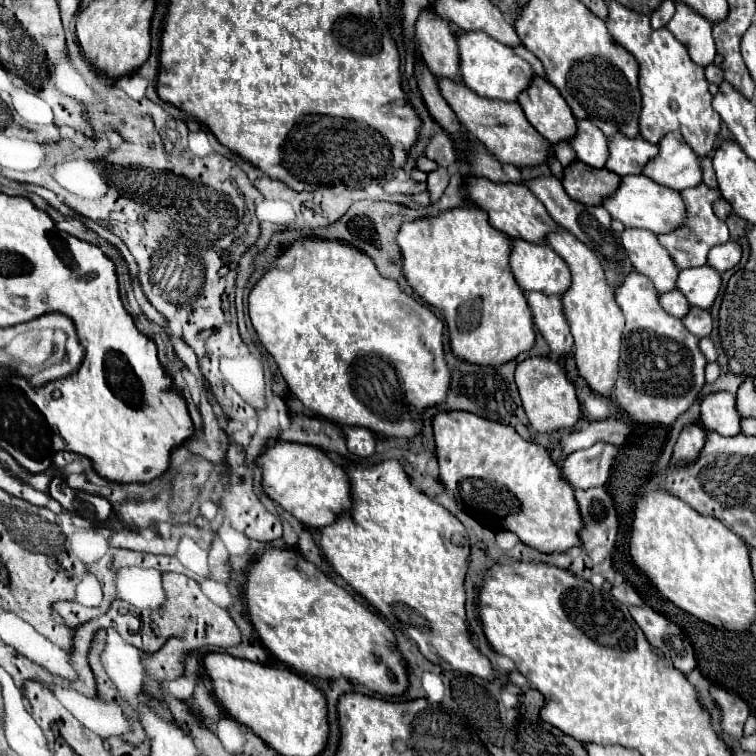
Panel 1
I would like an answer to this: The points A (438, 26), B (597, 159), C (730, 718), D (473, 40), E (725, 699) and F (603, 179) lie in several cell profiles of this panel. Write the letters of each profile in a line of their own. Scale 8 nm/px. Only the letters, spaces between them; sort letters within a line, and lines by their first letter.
A
B
C E
D
F

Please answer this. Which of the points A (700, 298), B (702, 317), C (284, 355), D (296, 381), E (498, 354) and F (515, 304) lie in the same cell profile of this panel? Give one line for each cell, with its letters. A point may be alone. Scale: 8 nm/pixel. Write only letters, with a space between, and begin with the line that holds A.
A
B
C D
E F

